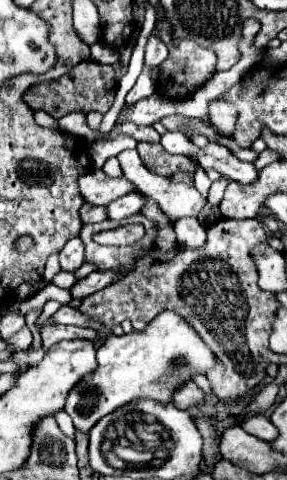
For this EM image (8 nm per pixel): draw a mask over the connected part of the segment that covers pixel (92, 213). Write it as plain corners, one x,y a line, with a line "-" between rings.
85,203
81,207
81,219
83,219
83,223
99,223
99,221
107,219
107,211
105,211
105,207
93,207
91,203

